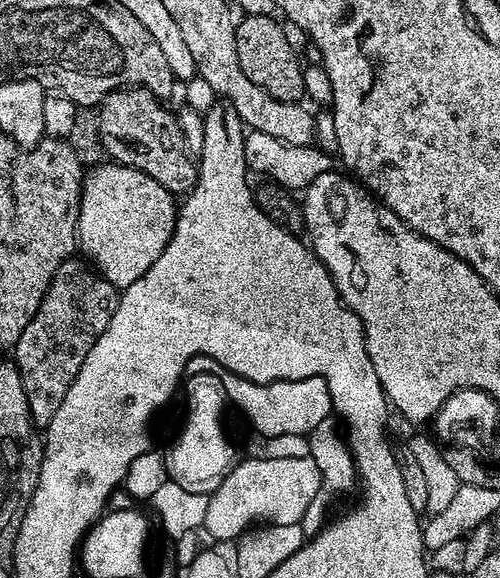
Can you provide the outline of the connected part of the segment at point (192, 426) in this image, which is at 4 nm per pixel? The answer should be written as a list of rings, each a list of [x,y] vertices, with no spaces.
[[[198,372],[190,376],[182,388],[186,394],[184,422],[170,452],[165,455],[165,471],[169,481],[183,489],[209,495],[236,463],[236,456],[222,430],[222,410],[228,399],[217,373]]]

